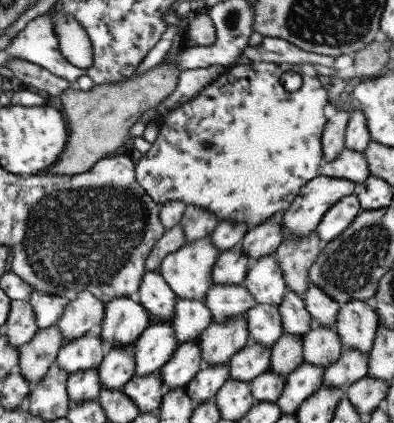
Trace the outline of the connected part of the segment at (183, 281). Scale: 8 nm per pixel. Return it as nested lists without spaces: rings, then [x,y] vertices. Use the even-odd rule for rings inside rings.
[[[209,235],[184,242],[176,252],[165,256],[157,272],[177,299],[204,300],[213,282],[211,267],[219,253]]]

